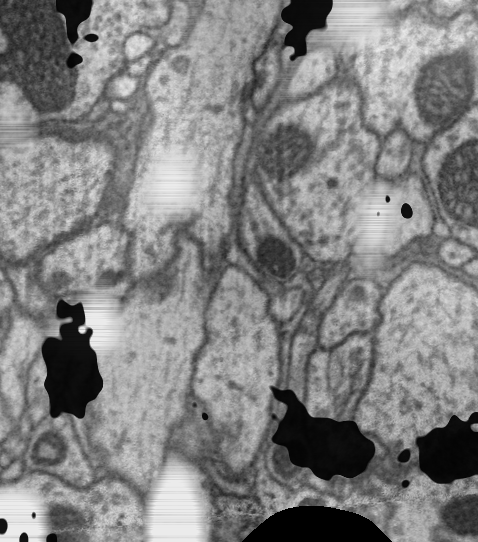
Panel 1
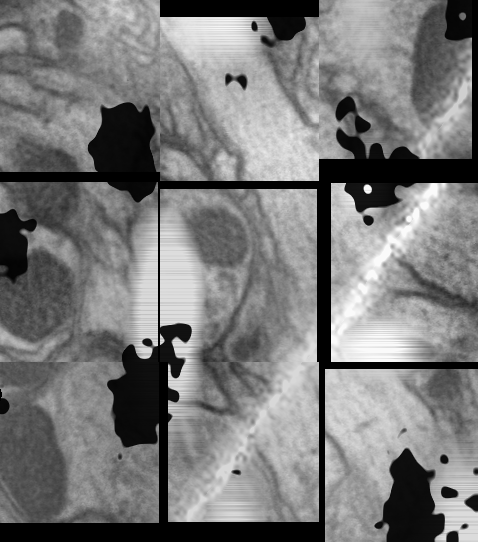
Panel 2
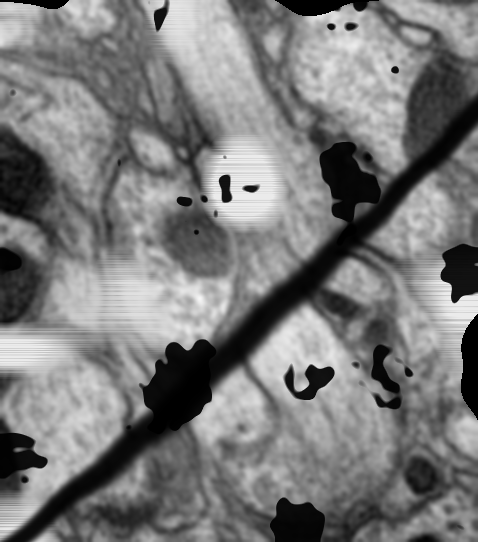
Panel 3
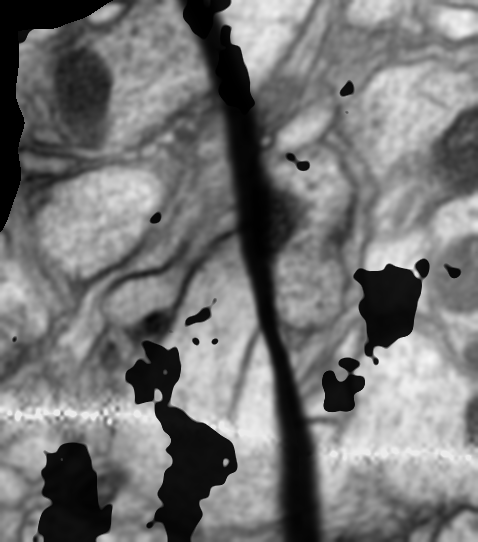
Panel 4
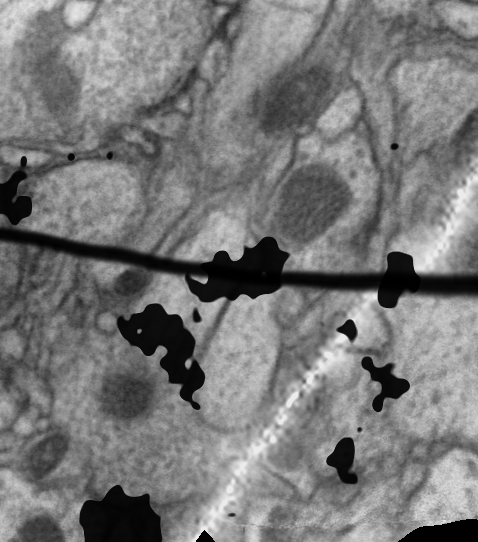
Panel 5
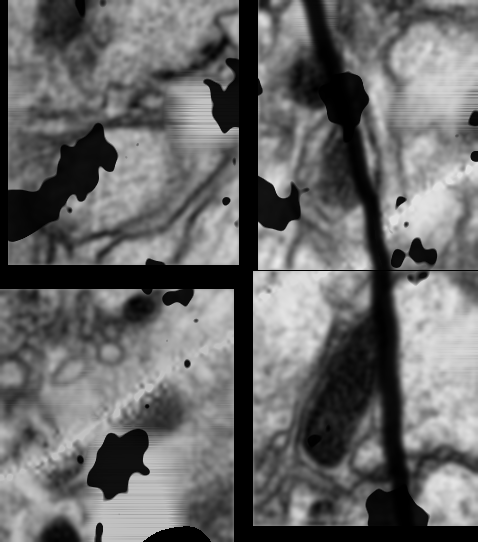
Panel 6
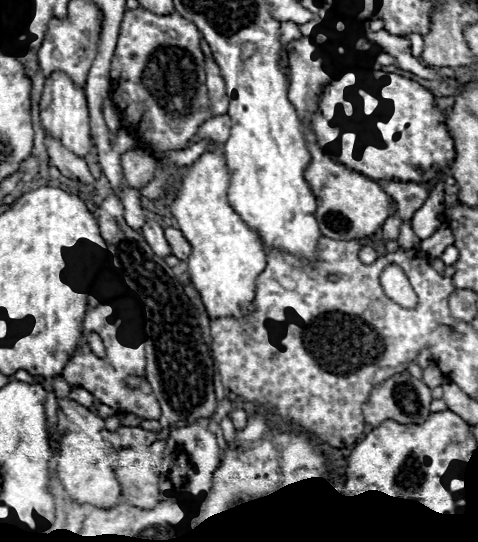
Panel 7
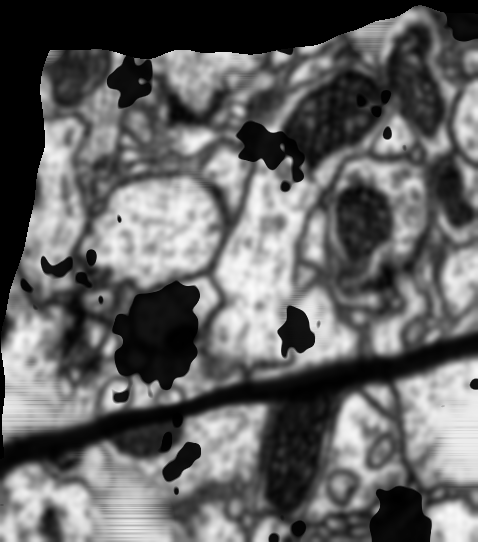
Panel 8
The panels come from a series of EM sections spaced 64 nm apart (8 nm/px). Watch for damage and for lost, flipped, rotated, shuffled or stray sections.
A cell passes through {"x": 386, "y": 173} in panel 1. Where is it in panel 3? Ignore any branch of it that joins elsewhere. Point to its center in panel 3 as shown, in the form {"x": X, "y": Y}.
{"x": 75, "y": 232}

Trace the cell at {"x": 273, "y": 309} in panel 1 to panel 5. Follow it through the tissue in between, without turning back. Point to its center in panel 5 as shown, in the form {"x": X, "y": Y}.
{"x": 306, "y": 325}

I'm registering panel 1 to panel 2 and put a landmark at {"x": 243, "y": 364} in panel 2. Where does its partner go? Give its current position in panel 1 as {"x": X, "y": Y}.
{"x": 299, "y": 305}

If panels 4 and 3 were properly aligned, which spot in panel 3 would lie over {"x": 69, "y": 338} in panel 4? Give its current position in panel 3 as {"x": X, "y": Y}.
{"x": 417, "y": 316}

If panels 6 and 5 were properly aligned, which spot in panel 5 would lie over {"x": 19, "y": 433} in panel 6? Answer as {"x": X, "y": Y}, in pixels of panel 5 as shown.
{"x": 18, "y": 405}

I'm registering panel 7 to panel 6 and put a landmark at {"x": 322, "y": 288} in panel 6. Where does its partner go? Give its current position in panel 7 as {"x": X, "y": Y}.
{"x": 201, "y": 244}

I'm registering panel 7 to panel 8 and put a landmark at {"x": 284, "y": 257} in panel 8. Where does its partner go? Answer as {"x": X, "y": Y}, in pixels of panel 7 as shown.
{"x": 240, "y": 120}

